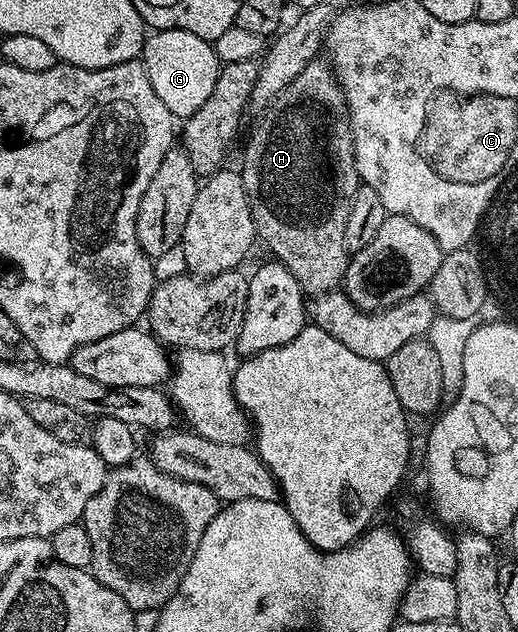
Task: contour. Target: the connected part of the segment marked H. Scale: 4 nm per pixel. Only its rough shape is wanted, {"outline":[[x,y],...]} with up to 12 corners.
{"outline":[[325,60],[266,106],[240,164],[257,240],[337,290],[360,184]]}

